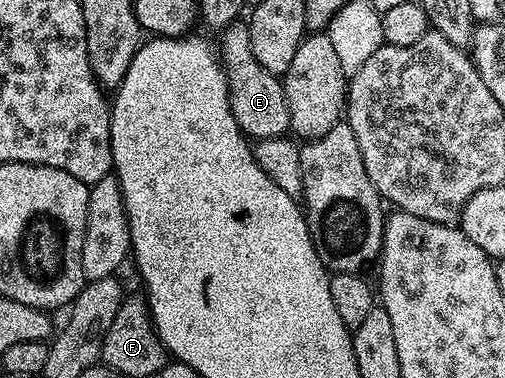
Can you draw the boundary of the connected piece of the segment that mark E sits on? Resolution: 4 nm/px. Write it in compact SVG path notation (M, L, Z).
M239 19L221 30L222 38L216 41L216 52L226 72L230 92L230 110L247 138L255 142L273 137L285 137L291 132L290 112L286 102L286 86L275 74L264 71L252 55L250 26Z

